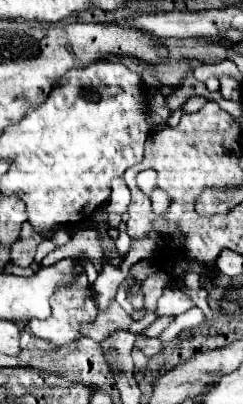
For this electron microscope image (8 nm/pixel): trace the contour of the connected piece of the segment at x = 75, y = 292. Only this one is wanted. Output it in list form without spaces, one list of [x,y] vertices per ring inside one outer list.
[[[91,286],[63,288],[51,300],[51,316],[45,320],[29,320],[29,328],[37,338],[67,346],[81,338],[81,326],[97,318],[97,306]]]

